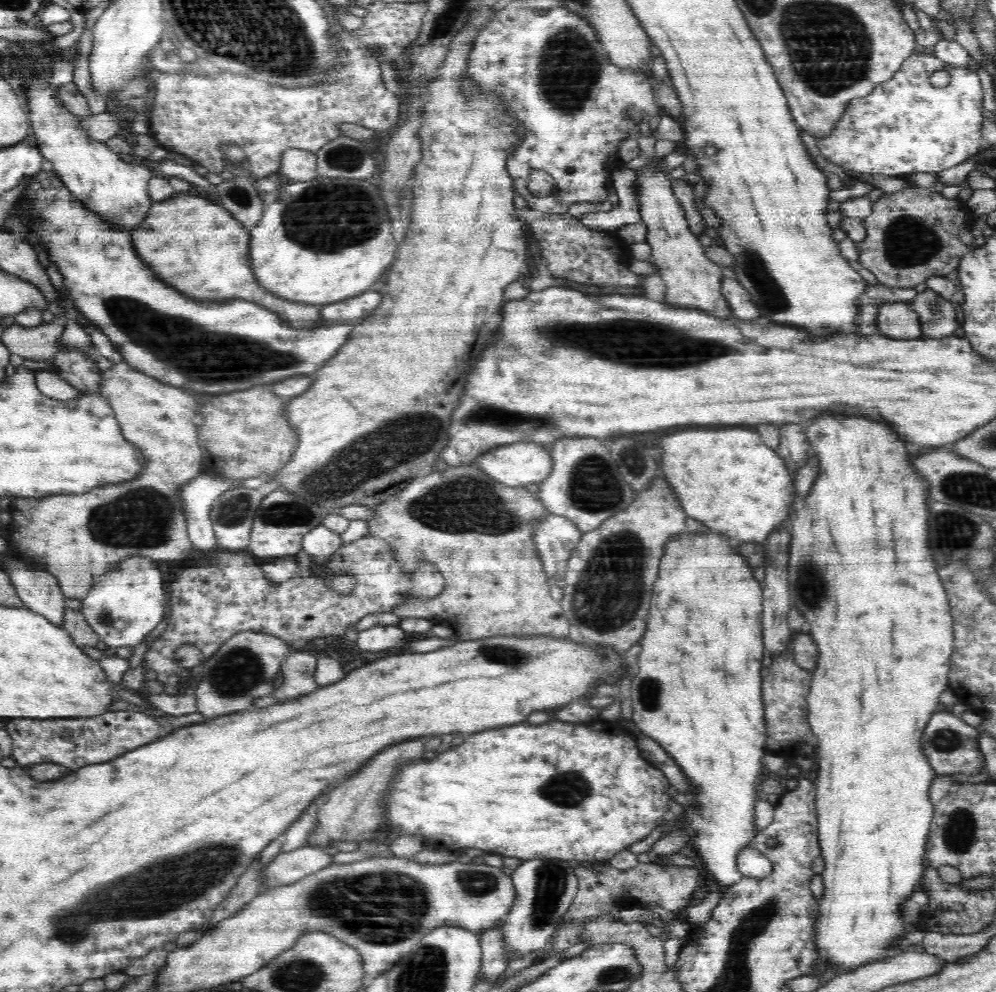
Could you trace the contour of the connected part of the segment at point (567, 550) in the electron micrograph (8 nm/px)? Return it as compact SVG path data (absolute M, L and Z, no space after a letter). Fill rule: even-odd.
M548 514L544 522L536 524L534 544L550 579L562 581L566 576L567 560L582 538L583 532L572 520Z

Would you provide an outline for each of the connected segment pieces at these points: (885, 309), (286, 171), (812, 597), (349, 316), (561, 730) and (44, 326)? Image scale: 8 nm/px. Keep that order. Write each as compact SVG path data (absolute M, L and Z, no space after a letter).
M903 301L883 303L876 316L876 328L880 328L877 330L878 334L890 338L918 339L922 332L921 320L918 319L912 303Z
M298 149L286 151L282 155L282 175L287 181L306 182L314 180L317 173L317 154Z
M822 414L810 420L805 435L813 456L819 461L819 473L811 485L810 492L802 498L789 521L791 541L787 561L787 588L792 608L806 620L807 632L814 639L819 651L818 664L812 671L813 680L806 698L808 722L819 742L814 756L815 762L818 762L815 807L818 840L821 856L825 861L824 870L820 873L824 883L824 895L818 899L821 914L817 919L820 923L816 926L817 932L820 933L816 938L817 951L818 955L825 957L826 962L834 964L836 969L842 968L843 973L849 973L862 965L873 963L874 960L881 961L886 958L882 954L886 954L886 950L890 950L896 942L892 938L906 934L906 926L900 920L898 910L901 910L900 904L918 891L919 880L925 873L923 853L933 817L928 789L931 780L938 774L932 770L926 756L920 751L920 740L923 729L938 708L940 694L949 688L950 657L954 650L953 618L949 596L936 570L936 561L928 542L928 502L931 500L928 496L929 480L912 468L912 456L906 450L906 442L886 424L880 424L872 418L846 414Z
M366 290L360 296L354 296L350 300L342 300L338 304L328 304L322 310L322 314L332 324L346 324L346 322L354 324L354 320L372 314L380 306L380 300L382 300L382 296L378 292Z
M524 722L520 724L514 724L512 727L502 727L496 728L496 730L490 730L490 732L480 732L480 734L473 734L472 736L467 736L468 742L464 742L462 746L456 746L456 748L452 748L452 750L446 750L444 754L440 754L440 758L436 758L434 762L418 762L418 764L410 764L410 768L406 768L406 772L402 772L402 780L398 780L398 784L394 784L394 792L390 792L390 802L388 802L388 812L390 812L390 828L392 830L396 830L396 832L400 832L400 834L418 834L418 836L426 836L426 844L428 846L432 846L432 848L440 847L440 844L444 844L444 848L451 851L462 851L466 848L481 848L482 850L486 850L486 853L495 853L500 854L502 856L508 857L516 857L525 860L534 860L534 859L556 859L556 860L582 860L582 862L590 862L592 860L610 860L614 858L614 855L617 855L620 850L628 849L631 844L635 842L640 842L640 840L644 840L646 836L654 830L657 826L660 826L660 822L664 820L664 818L668 818L666 816L666 812L668 812L668 806L670 806L670 792L668 792L668 788L670 788L670 781L666 779L665 773L661 771L657 766L651 765L649 761L644 760L642 758L642 754L640 754L640 748L638 748L638 744L628 736L628 734L624 734L624 732L616 732L616 724L614 722L596 722L596 726L586 726L586 724L582 724L582 726L578 726L578 724L562 724L562 722L548 722L548 724L542 724L542 726L530 726L530 722L528 724L524 724Z
M68 314L54 317L50 322L42 322L35 327L22 327L15 322L2 333L2 342L12 354L24 359L45 362L55 356L56 349L64 338L64 330L70 321Z

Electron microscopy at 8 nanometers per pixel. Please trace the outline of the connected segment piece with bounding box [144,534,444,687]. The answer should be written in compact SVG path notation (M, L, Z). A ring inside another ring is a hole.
M363 535L348 544L343 544L328 558L328 574L349 574L356 581L356 586L347 594L336 594L332 588L324 584L322 578L314 576L308 570L297 572L292 578L284 580L282 584L270 582L263 573L260 565L256 565L254 557L245 552L231 552L218 550L210 556L197 555L192 557L192 566L180 569L176 580L170 586L170 620L166 630L152 643L145 654L144 663L147 668L158 674L157 682L167 687L167 679L173 675L177 664L174 652L185 645L193 645L202 652L202 657L209 660L222 644L232 635L243 631L276 636L295 649L304 648L306 642L312 638L326 638L326 636L342 636L350 626L358 624L362 618L370 614L389 612L394 606L404 602L425 602L433 599L442 592L444 580L438 567L430 561L418 560L410 570L406 570L401 561L396 559L396 549L382 537Z

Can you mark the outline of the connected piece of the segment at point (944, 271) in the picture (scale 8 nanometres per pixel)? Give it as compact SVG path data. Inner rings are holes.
M908 187L901 191L886 193L877 202L874 202L872 206L872 212L870 216L867 216L862 220L866 227L866 238L862 242L856 244L859 250L859 260L857 261L857 267L864 267L868 269L878 279L878 283L884 284L888 287L898 288L915 288L917 284L921 282L927 282L932 276L944 276L952 273L954 270L958 270L961 258L964 258L965 254L972 252L972 249L977 246L980 241L972 236L972 218L966 211L964 202L958 198L950 200L950 198L944 198L938 190L927 189L922 187Z

